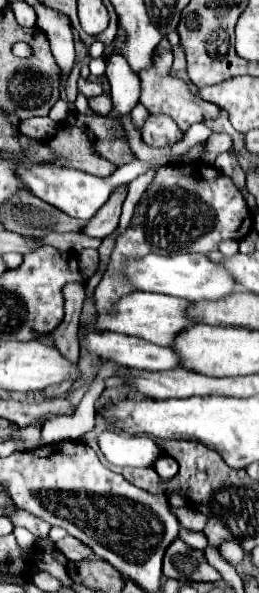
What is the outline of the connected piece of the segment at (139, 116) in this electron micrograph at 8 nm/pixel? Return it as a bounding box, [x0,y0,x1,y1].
[131,104,149,130]

